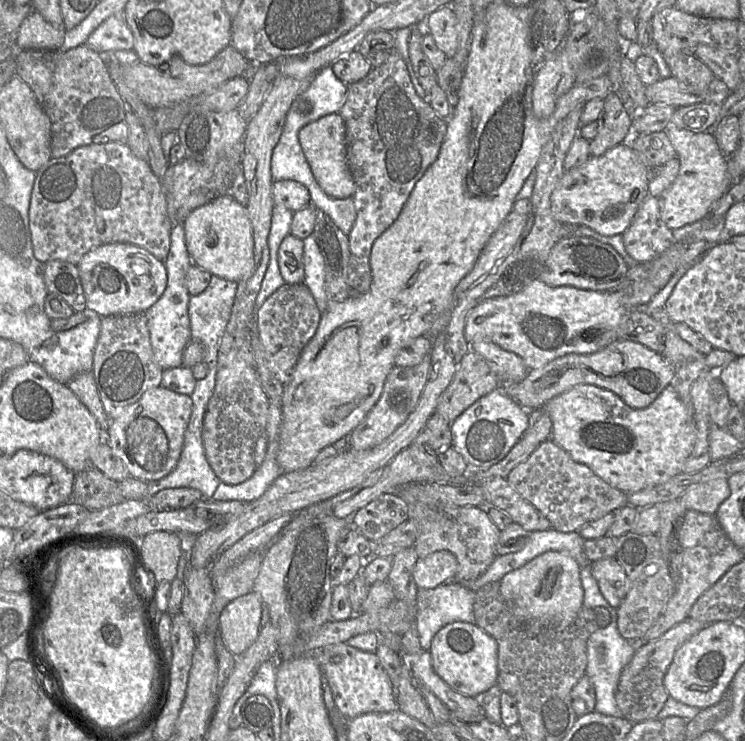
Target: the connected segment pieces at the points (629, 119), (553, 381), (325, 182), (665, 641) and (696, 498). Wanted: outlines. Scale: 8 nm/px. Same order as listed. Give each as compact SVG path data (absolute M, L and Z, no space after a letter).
M616 91L604 99L604 108L597 120L596 136L590 141L590 156L600 156L608 149L626 141L633 135L633 116L624 106Z
M618 339L595 353L566 354L550 361L541 368L529 370L526 377L521 382L504 388L504 392L517 401L523 409L532 411L543 407L552 398L577 385L591 384L612 391L631 408L643 409L652 404L663 389L670 385L673 376L674 367L662 354L638 342Z
M331 113L310 122L299 131L299 142L320 188L334 198L352 197L355 182L346 160L346 127L340 113Z
M688 617L659 638L637 647L632 660L620 675L615 693L617 706L624 719L631 723L639 723L657 718L658 713L669 698L664 687L664 676L675 652L682 644L706 626L706 624Z
M717 478L691 486L679 499L686 510L714 515L729 495L728 479Z

